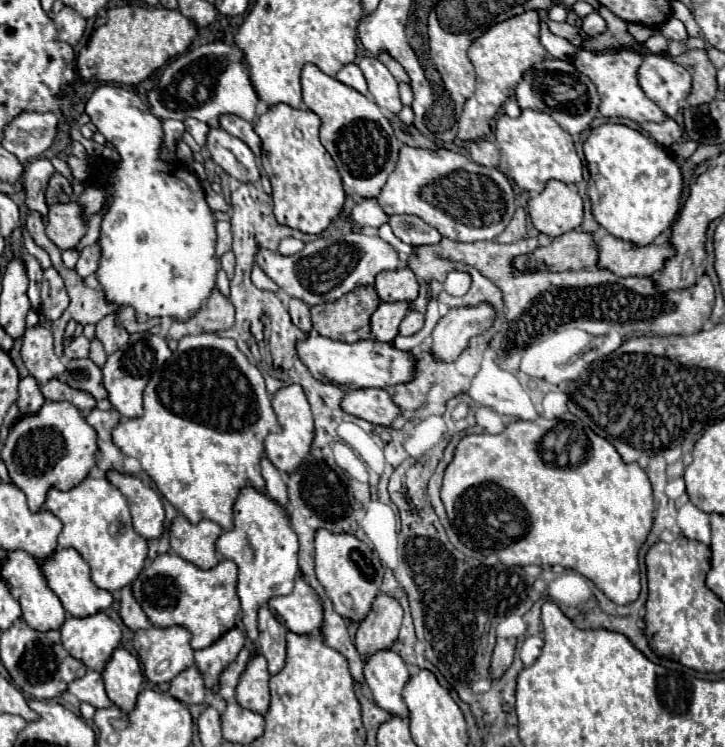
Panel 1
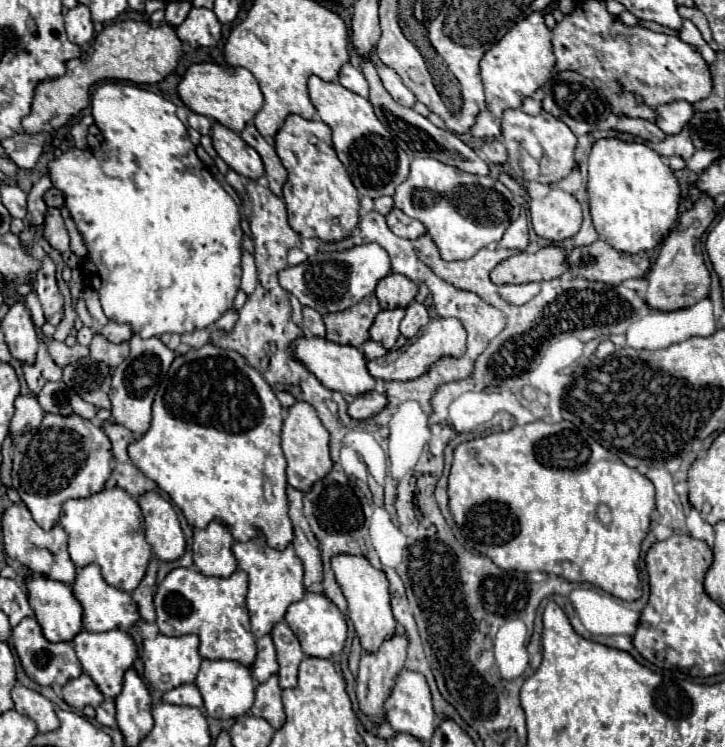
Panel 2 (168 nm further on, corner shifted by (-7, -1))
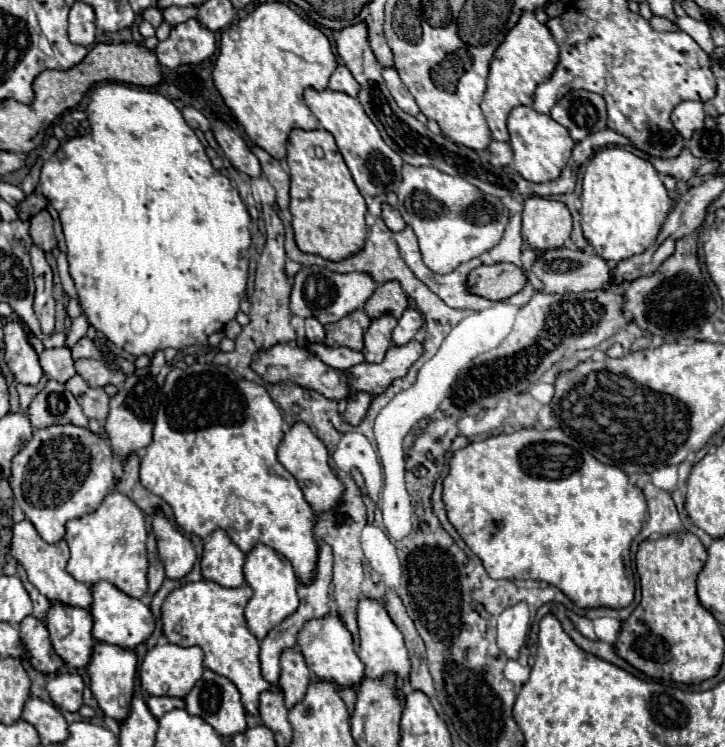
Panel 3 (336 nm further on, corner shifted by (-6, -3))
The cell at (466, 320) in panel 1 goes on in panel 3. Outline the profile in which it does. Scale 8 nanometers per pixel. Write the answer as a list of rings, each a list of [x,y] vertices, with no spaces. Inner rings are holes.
[[[413,340],[403,346],[391,346],[381,364],[361,362],[347,370],[349,388],[353,392],[367,392],[377,396],[385,392],[393,380],[403,378],[411,364],[423,354],[423,344]]]

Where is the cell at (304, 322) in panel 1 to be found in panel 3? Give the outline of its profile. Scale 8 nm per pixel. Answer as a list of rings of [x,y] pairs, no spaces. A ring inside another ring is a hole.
[[[305,318],[305,338],[307,342],[323,342],[325,338],[323,324],[315,318]]]

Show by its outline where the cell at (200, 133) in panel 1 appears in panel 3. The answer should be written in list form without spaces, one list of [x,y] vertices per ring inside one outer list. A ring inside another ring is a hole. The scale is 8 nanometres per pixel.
[[[183,108],[183,118],[185,118],[185,122],[191,126],[191,128],[199,128],[199,130],[203,130],[203,132],[207,132],[209,130],[209,120],[199,112],[199,110],[195,110],[195,108]]]

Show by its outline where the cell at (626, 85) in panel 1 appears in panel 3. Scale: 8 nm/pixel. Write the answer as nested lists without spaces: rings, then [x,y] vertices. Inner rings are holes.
[[[681,102],[671,114],[673,126],[683,134],[683,138],[691,138],[695,130],[703,128],[705,110],[701,102]]]

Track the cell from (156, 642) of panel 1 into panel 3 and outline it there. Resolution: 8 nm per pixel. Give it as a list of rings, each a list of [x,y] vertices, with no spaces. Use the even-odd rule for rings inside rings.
[[[175,644],[155,646],[147,652],[143,666],[141,666],[141,686],[151,696],[171,696],[171,698],[185,698],[195,682],[203,674],[203,650],[197,646],[181,648]]]

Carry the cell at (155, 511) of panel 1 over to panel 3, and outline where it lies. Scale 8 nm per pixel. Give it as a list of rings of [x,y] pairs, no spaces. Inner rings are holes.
[[[161,514],[153,516],[153,532],[157,536],[157,550],[165,564],[167,578],[181,580],[183,576],[187,576],[197,562],[197,552],[191,540],[177,532]]]

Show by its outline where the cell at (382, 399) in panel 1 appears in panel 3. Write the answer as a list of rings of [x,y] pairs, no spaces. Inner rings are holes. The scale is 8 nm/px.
[[[355,392],[355,394],[351,394],[351,396],[347,398],[347,410],[343,412],[345,420],[347,420],[349,424],[357,426],[357,424],[363,420],[369,404],[371,404],[371,396],[369,396],[369,394],[365,394],[365,392]]]

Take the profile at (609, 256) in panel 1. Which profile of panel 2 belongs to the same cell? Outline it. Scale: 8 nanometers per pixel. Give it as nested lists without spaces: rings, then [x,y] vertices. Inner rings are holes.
[[[606,240],[574,248],[568,254],[568,264],[574,270],[574,276],[614,286],[628,278],[642,278],[650,270],[650,262],[644,254],[618,252]]]

